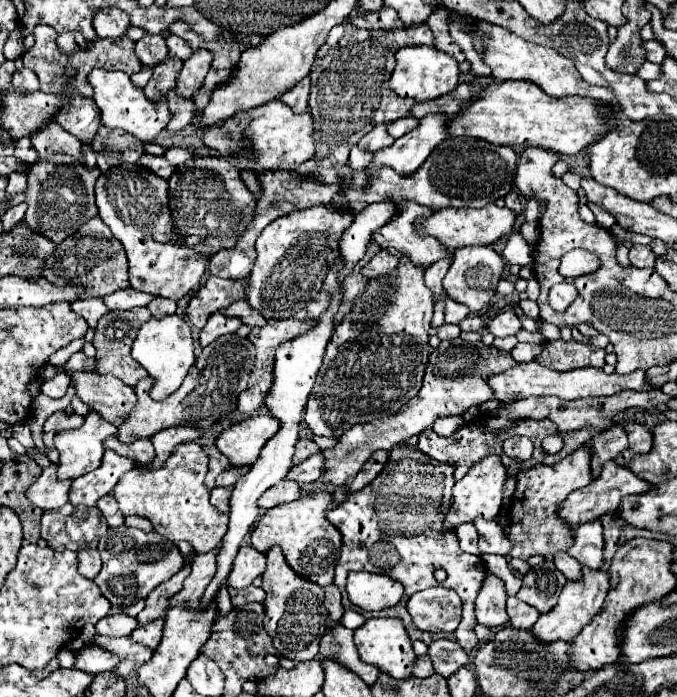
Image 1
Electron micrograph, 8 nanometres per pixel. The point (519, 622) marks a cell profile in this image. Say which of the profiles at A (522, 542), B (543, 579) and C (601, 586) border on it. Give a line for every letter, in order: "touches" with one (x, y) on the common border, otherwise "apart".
A: apart
B: touches (528, 604)
C: touches (535, 623)

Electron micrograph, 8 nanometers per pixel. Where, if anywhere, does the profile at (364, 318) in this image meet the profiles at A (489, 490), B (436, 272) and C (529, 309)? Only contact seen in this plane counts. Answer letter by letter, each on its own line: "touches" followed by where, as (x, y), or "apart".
A: apart
B: touches (427, 287)
C: apart

